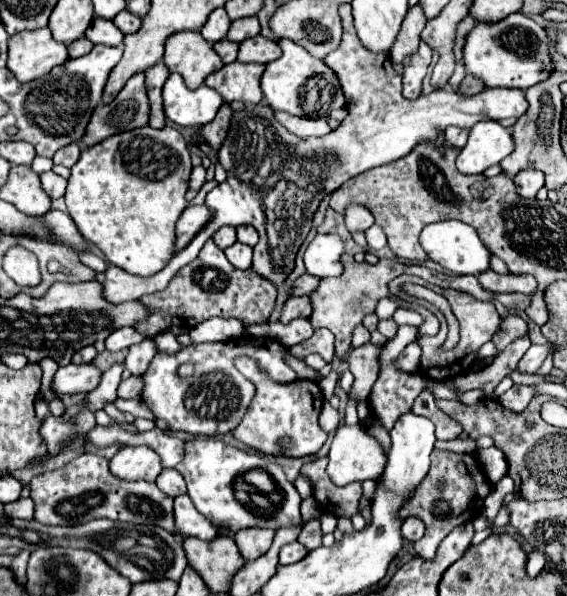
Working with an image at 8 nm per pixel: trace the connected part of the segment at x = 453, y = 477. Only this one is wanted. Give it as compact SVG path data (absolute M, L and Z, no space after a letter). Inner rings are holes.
M432 451L432 465L428 475L422 479L420 485L416 485L414 493L402 503L402 509L398 509L398 517L418 517L426 525L426 533L422 539L418 539L418 555L424 559L432 559L436 555L438 543L456 527L470 519L474 519L478 513L482 513L482 501L490 493L490 483L486 481L486 489L478 491L474 477L480 477L486 481L486 475L482 473L478 461L472 455L458 455L450 451ZM436 483L444 483L444 491L436 489Z

